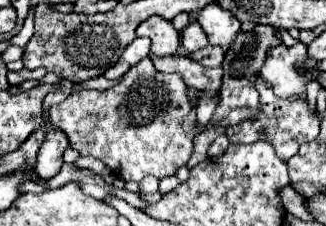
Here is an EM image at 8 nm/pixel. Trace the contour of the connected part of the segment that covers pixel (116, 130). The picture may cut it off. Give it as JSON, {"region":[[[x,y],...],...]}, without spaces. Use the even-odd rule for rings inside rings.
{"region":[[[144,57],[134,67],[130,67],[124,79],[108,91],[94,91],[94,89],[80,89],[74,91],[66,101],[54,105],[50,109],[50,119],[56,127],[60,127],[68,139],[70,147],[78,149],[80,155],[92,155],[104,161],[104,165],[124,181],[142,181],[146,175],[154,175],[162,179],[166,175],[176,175],[180,167],[192,155],[192,139],[204,127],[194,127],[192,133],[182,131],[182,119],[192,111],[188,95],[188,87],[176,73],[160,73],[154,69],[152,61]]]}

